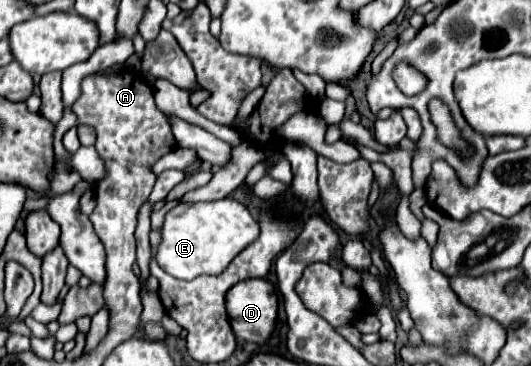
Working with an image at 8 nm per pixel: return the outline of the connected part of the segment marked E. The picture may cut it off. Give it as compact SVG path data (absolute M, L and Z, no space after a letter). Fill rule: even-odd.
M234 198L212 202L178 204L174 206L162 226L162 244L158 248L158 264L180 280L192 280L202 274L216 276L254 240L258 240L258 220L250 214L248 206Z

